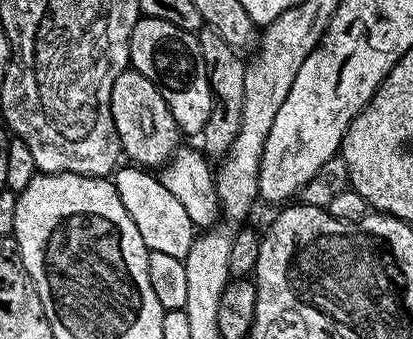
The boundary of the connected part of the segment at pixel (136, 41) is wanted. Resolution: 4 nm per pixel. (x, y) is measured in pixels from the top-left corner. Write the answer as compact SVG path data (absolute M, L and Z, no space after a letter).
M142 16L136 26L132 26L130 64L133 71L144 74L144 78L160 90L168 110L172 110L172 118L176 118L179 133L186 135L187 132L197 137L204 130L208 114L212 114L214 95L210 93L204 58L195 33L180 30L180 26L160 18Z

